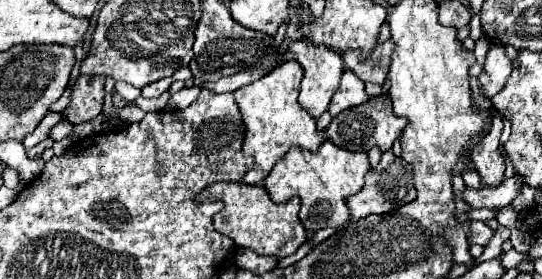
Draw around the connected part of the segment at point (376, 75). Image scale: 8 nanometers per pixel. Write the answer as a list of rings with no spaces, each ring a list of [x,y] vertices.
[[[390,40],[376,46],[372,52],[372,58],[368,58],[364,64],[358,60],[350,60],[350,54],[346,54],[346,62],[344,68],[352,70],[362,82],[374,82],[374,84],[384,84],[386,82],[386,66],[390,60],[390,50],[394,46],[390,46]]]

